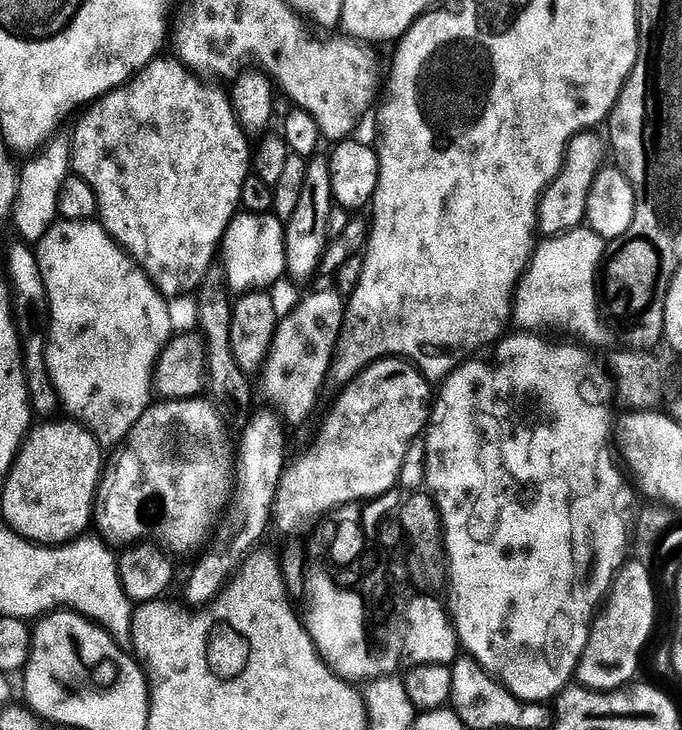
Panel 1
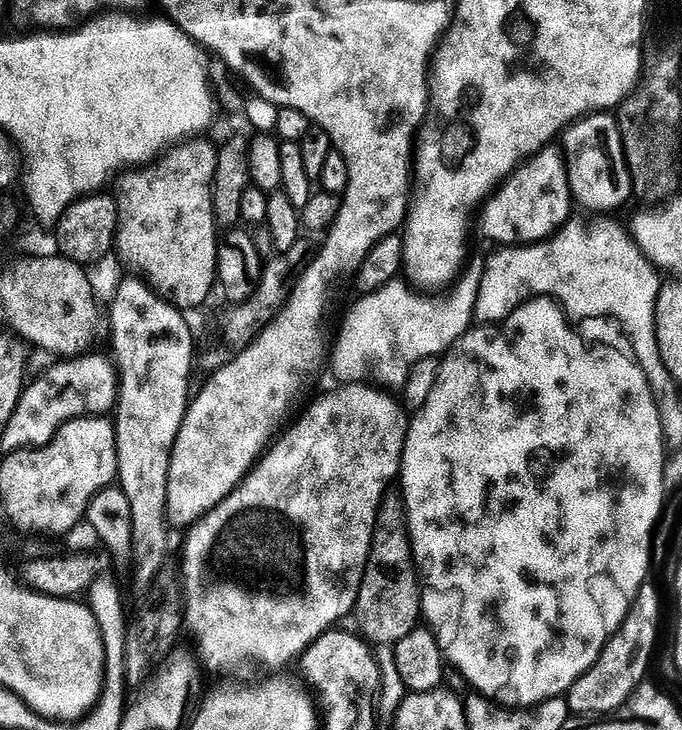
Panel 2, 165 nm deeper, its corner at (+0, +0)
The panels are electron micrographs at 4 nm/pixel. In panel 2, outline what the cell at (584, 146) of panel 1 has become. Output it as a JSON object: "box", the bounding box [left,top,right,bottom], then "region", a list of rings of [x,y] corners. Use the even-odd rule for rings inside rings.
{"box":[484,146,574,245],"region":[[[556,146],[543,148],[534,159],[525,161],[517,168],[487,204],[484,210],[484,232],[490,239],[497,240],[497,245],[538,244],[556,235],[574,215],[568,166],[563,151]],[[536,163],[540,163],[540,176],[532,180]]]}

